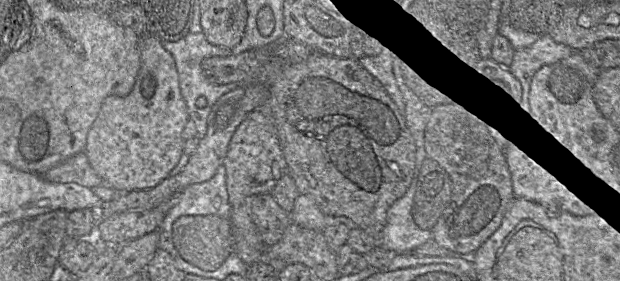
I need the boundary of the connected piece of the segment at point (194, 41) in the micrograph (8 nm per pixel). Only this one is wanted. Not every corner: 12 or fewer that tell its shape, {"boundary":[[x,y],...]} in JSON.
{"boundary":[[202,32],[160,41],[172,54],[189,120],[207,132],[214,103],[237,83],[217,84],[201,68],[208,57],[233,55]]}

